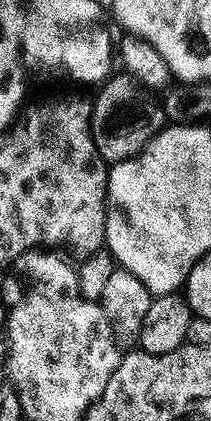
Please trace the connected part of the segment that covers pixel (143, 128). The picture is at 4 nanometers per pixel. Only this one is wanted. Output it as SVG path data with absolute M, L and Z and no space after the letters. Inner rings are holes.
M115 74L98 89L99 97L94 97L91 106L91 133L105 162L116 164L137 155L156 132L164 127L165 117L162 107L150 100L148 93L140 88L130 76Z

